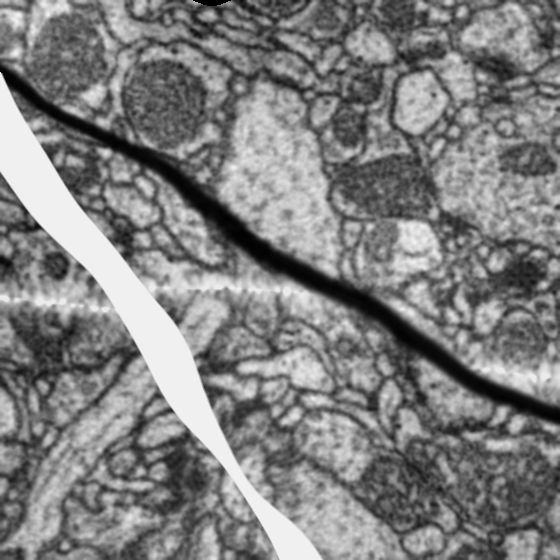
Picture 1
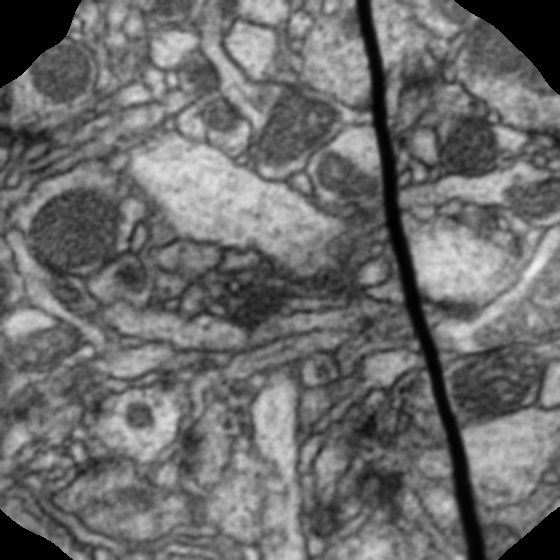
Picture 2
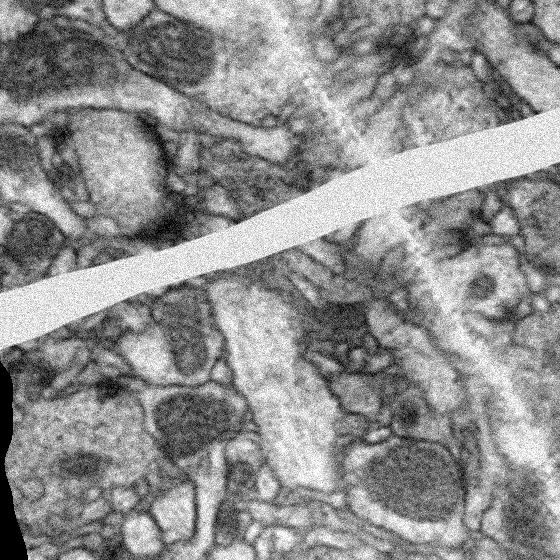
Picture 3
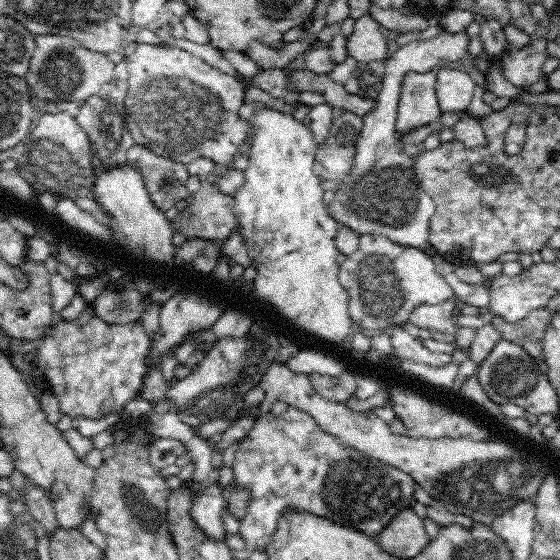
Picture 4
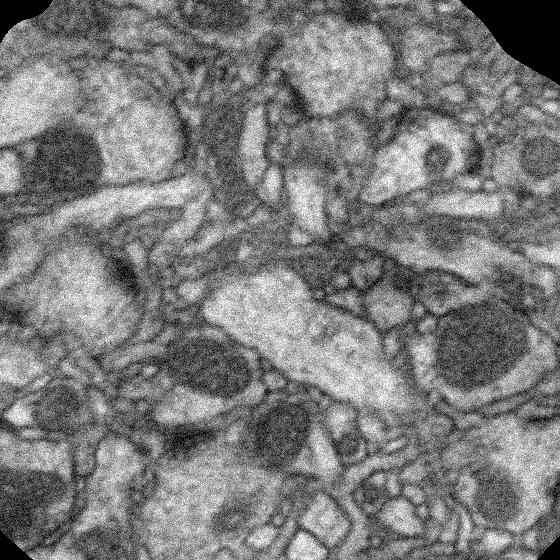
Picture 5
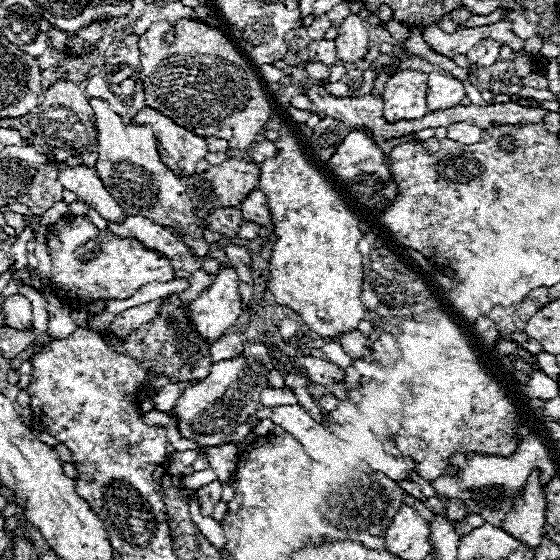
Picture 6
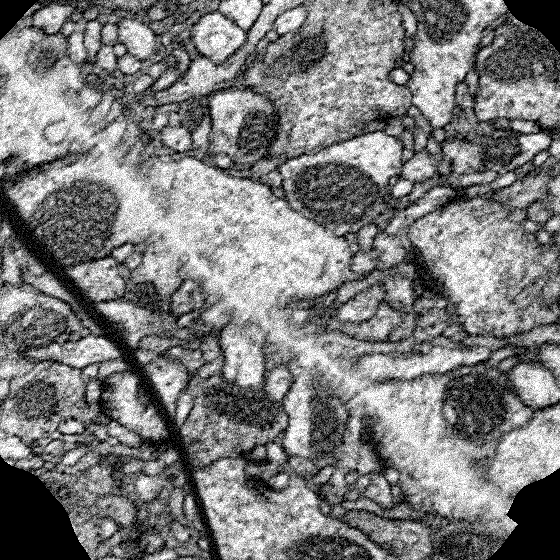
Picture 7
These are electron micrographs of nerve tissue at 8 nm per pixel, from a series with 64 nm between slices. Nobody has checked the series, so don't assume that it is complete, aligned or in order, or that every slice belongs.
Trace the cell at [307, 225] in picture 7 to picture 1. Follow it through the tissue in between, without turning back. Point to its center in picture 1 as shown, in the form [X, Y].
[269, 176]

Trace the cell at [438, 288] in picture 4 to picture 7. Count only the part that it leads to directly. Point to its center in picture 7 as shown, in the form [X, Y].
[342, 187]

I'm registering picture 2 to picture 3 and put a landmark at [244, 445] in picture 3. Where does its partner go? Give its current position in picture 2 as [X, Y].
[235, 141]

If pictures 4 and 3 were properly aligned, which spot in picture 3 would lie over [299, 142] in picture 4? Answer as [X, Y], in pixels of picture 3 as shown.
[284, 462]

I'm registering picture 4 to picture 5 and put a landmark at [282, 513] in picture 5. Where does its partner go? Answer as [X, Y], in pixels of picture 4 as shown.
[440, 134]

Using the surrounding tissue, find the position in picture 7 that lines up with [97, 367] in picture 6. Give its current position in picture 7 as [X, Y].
[206, 485]

